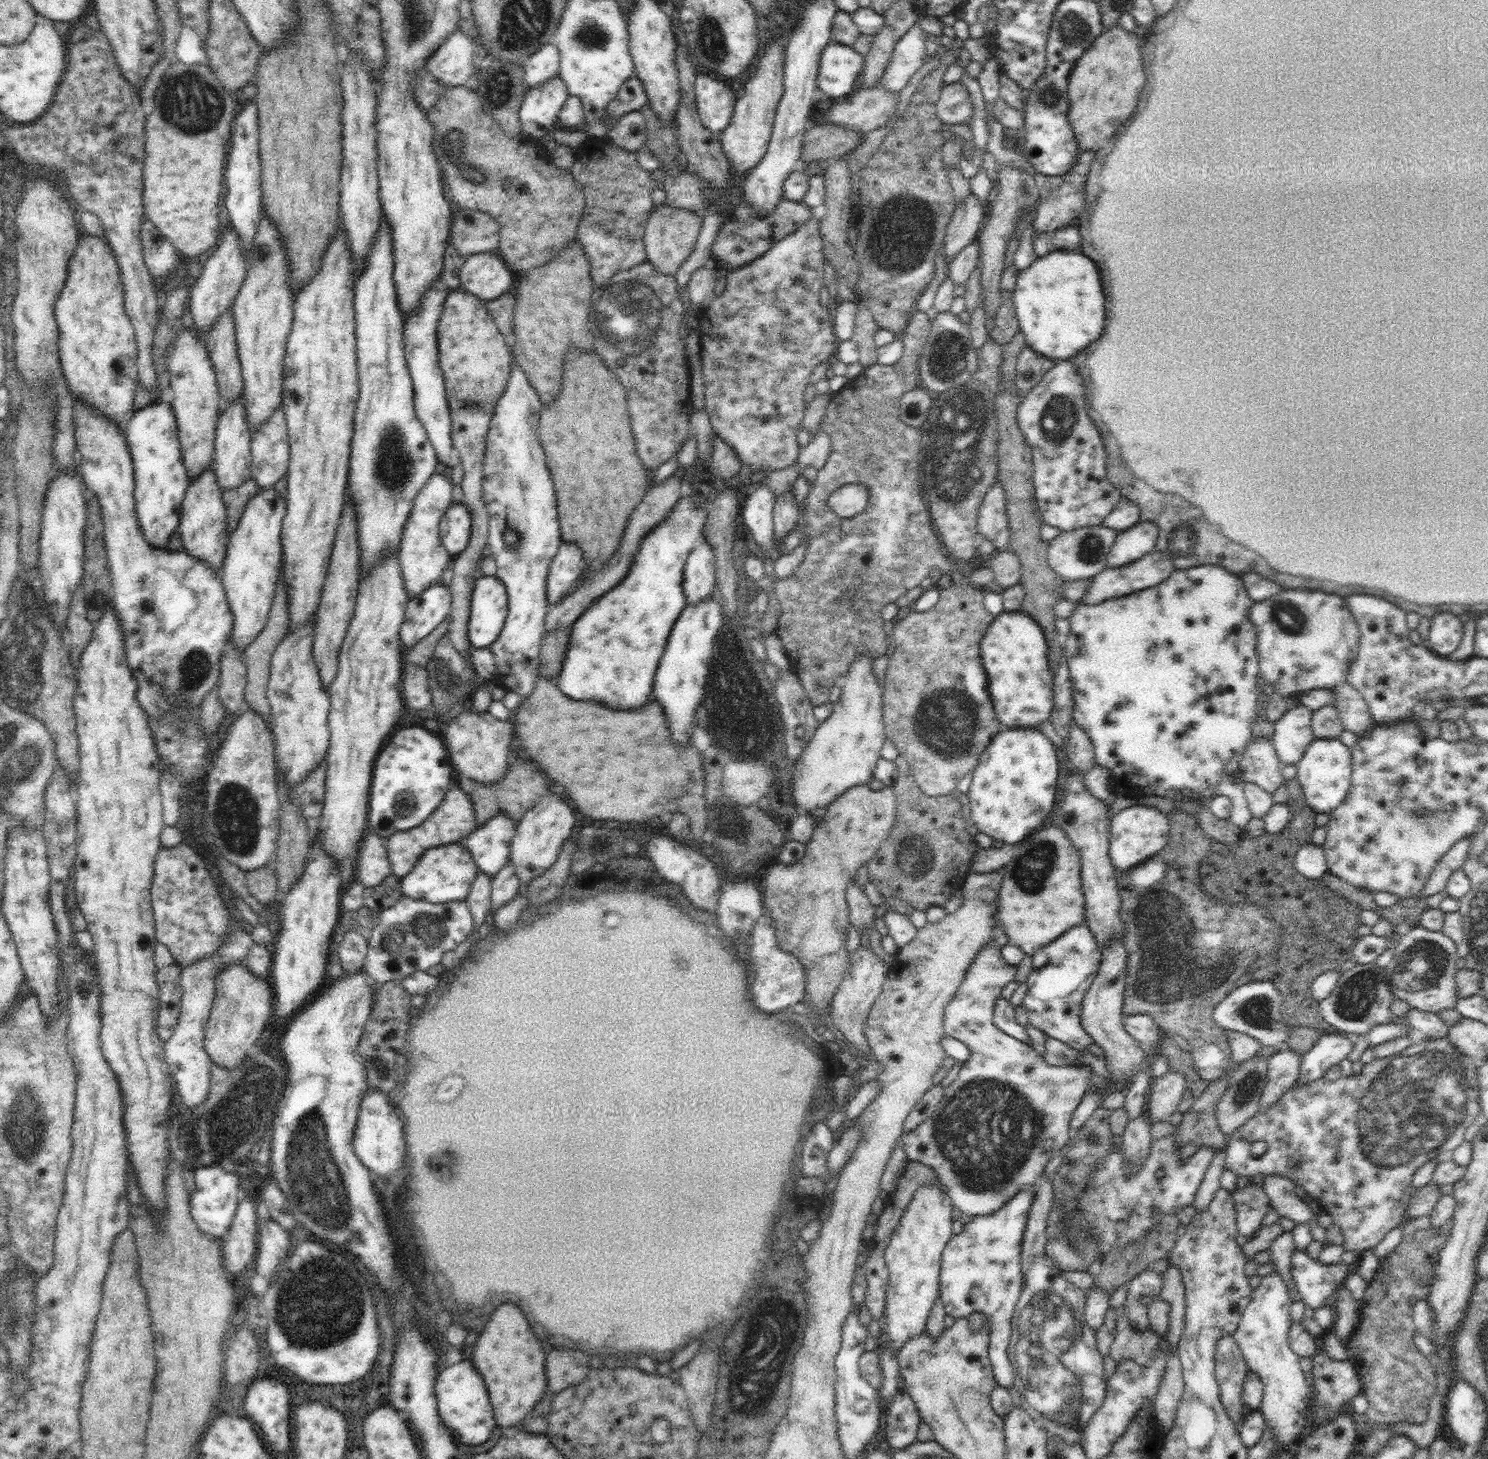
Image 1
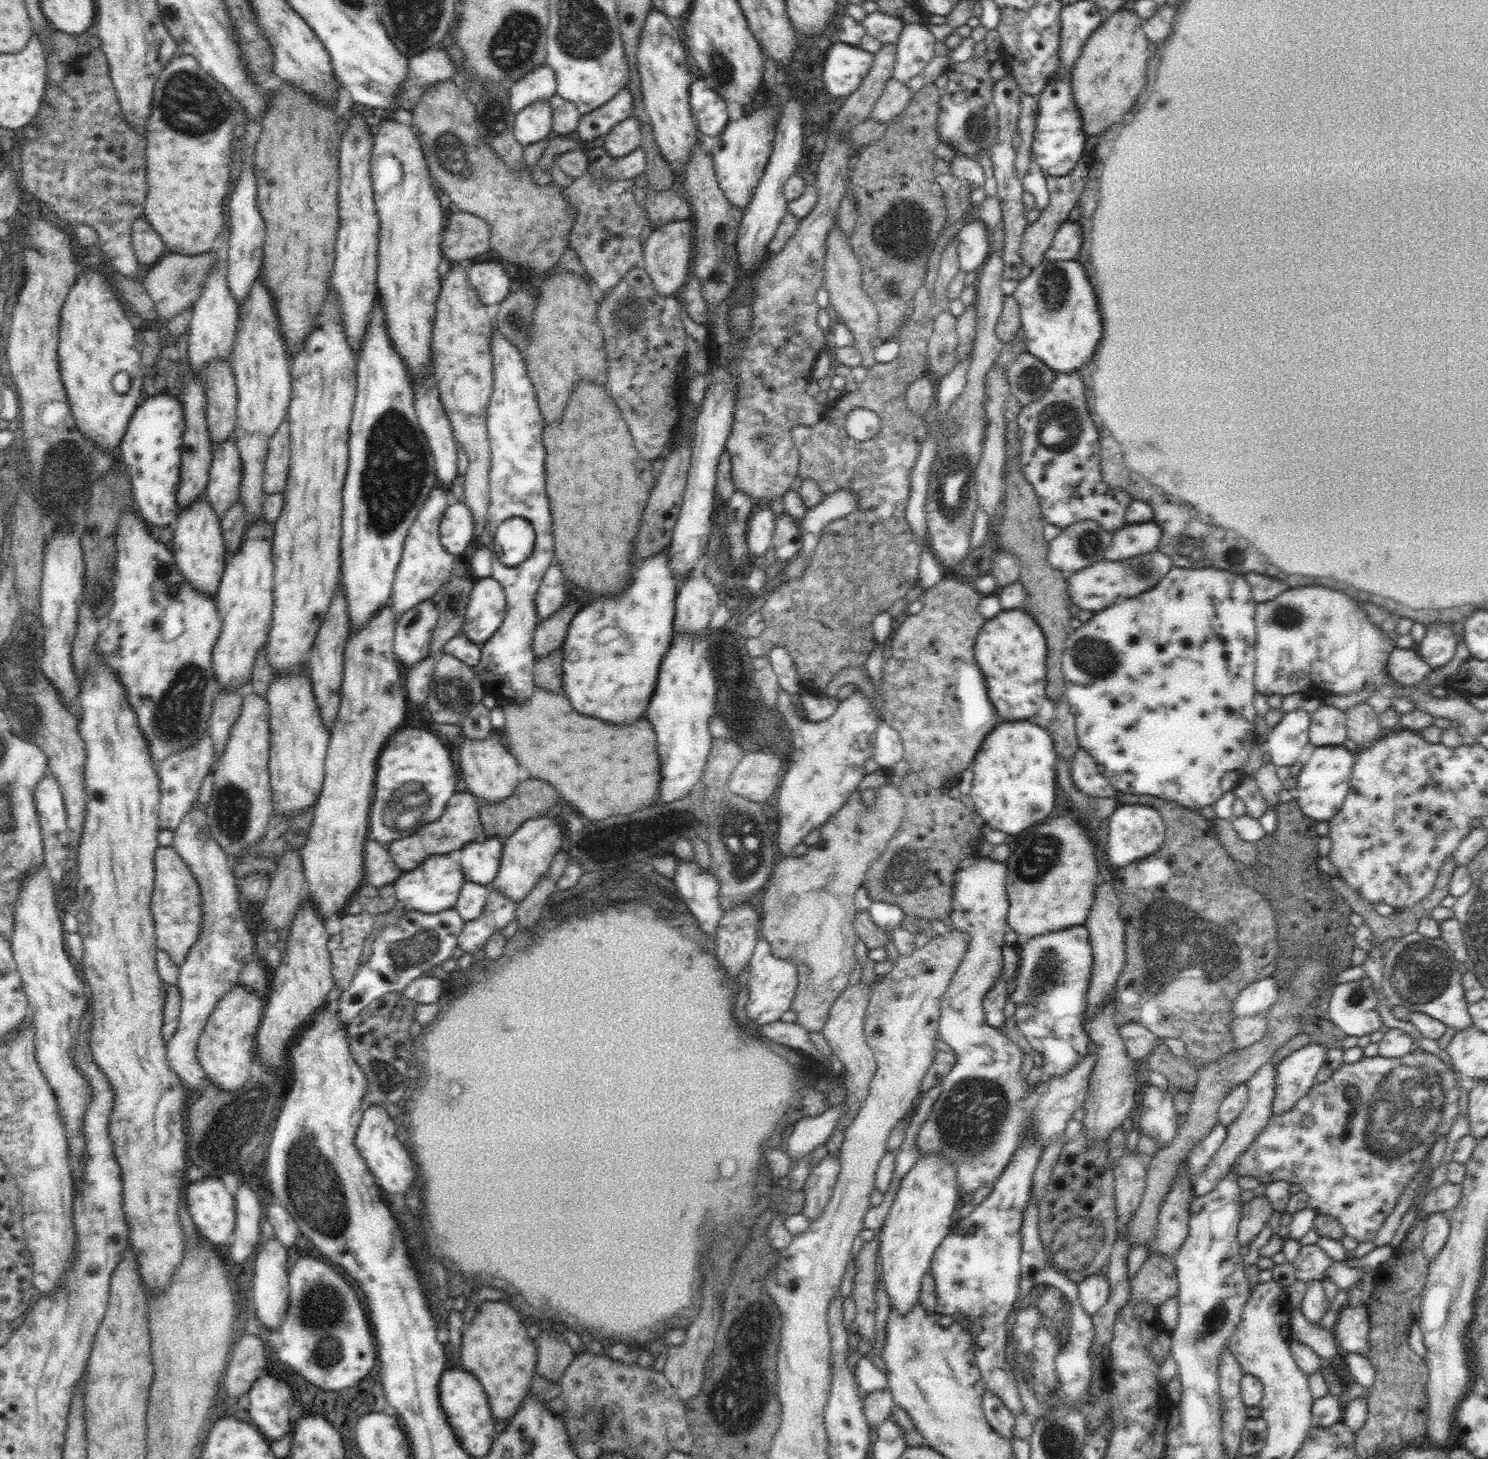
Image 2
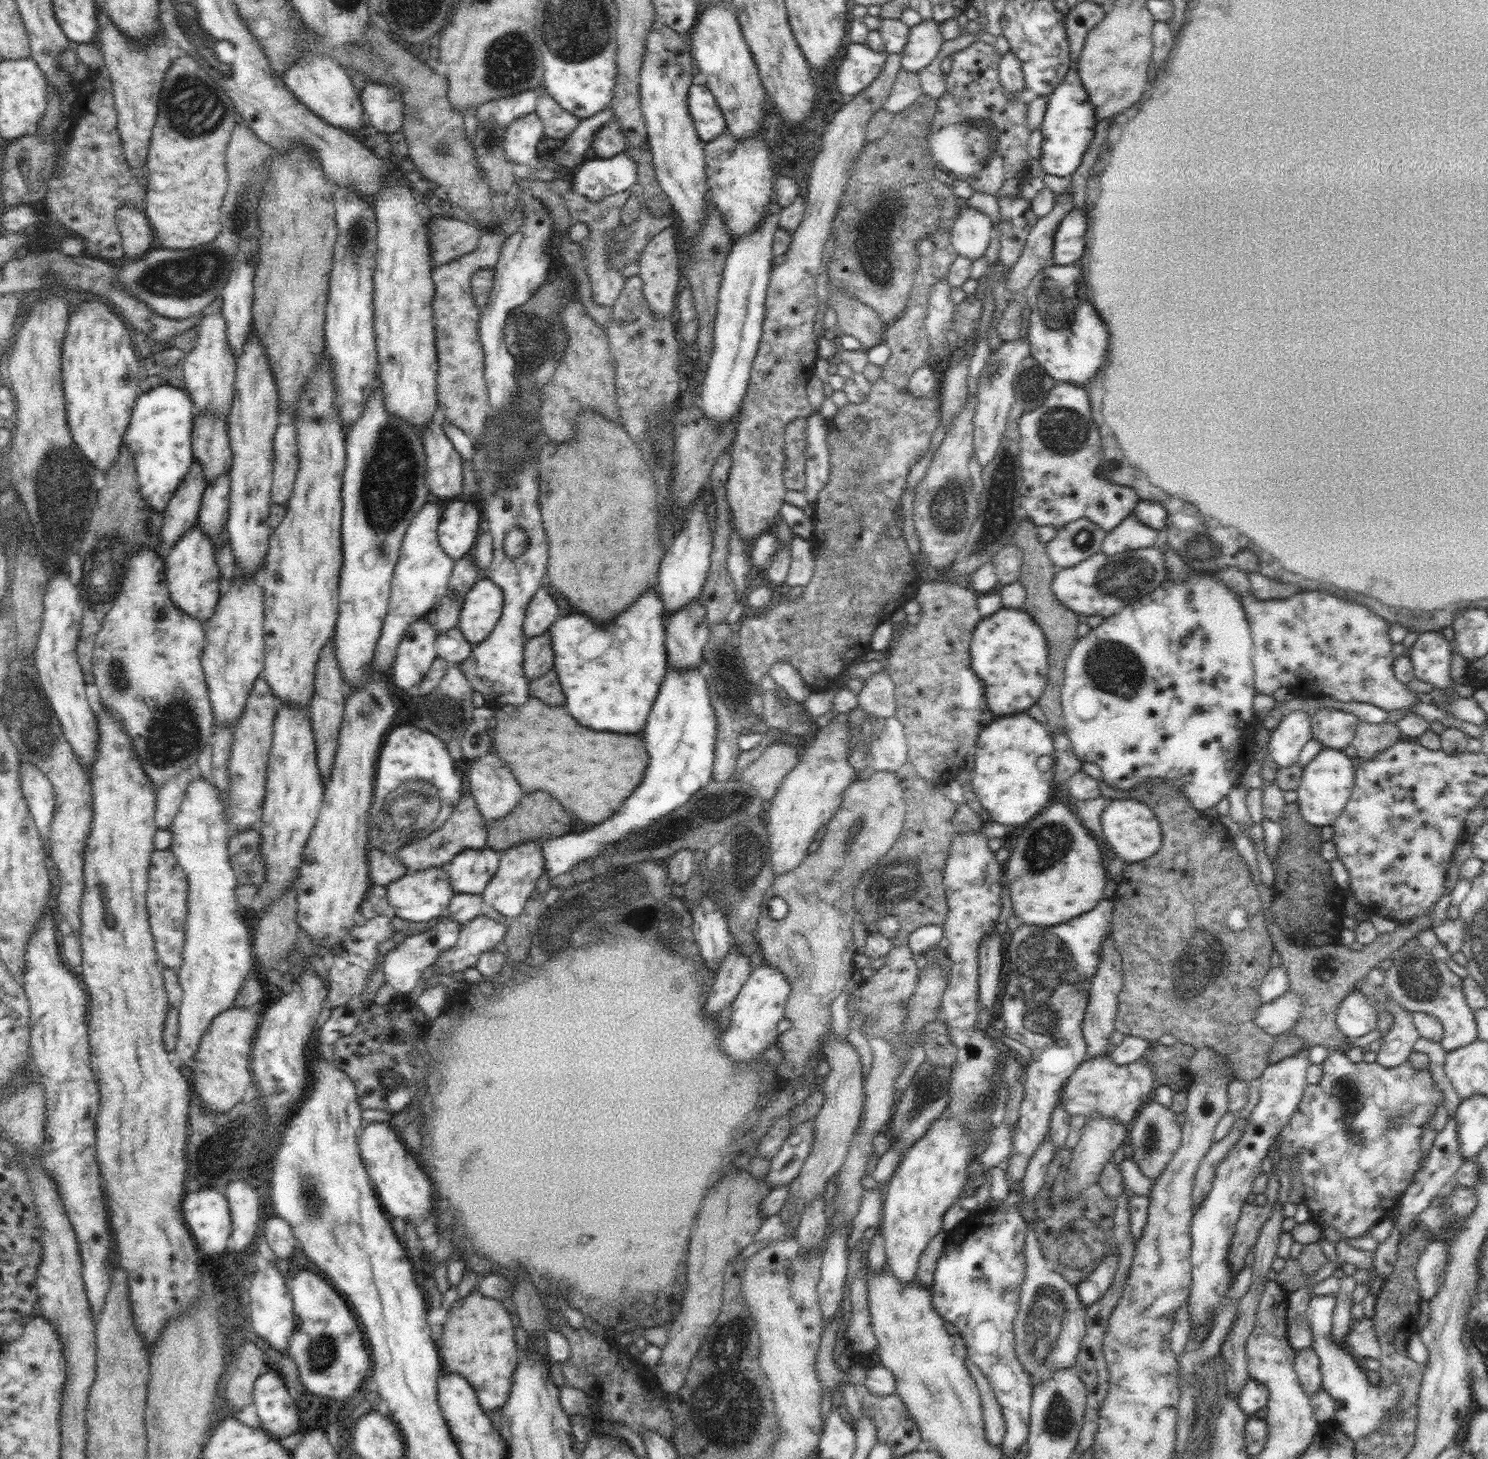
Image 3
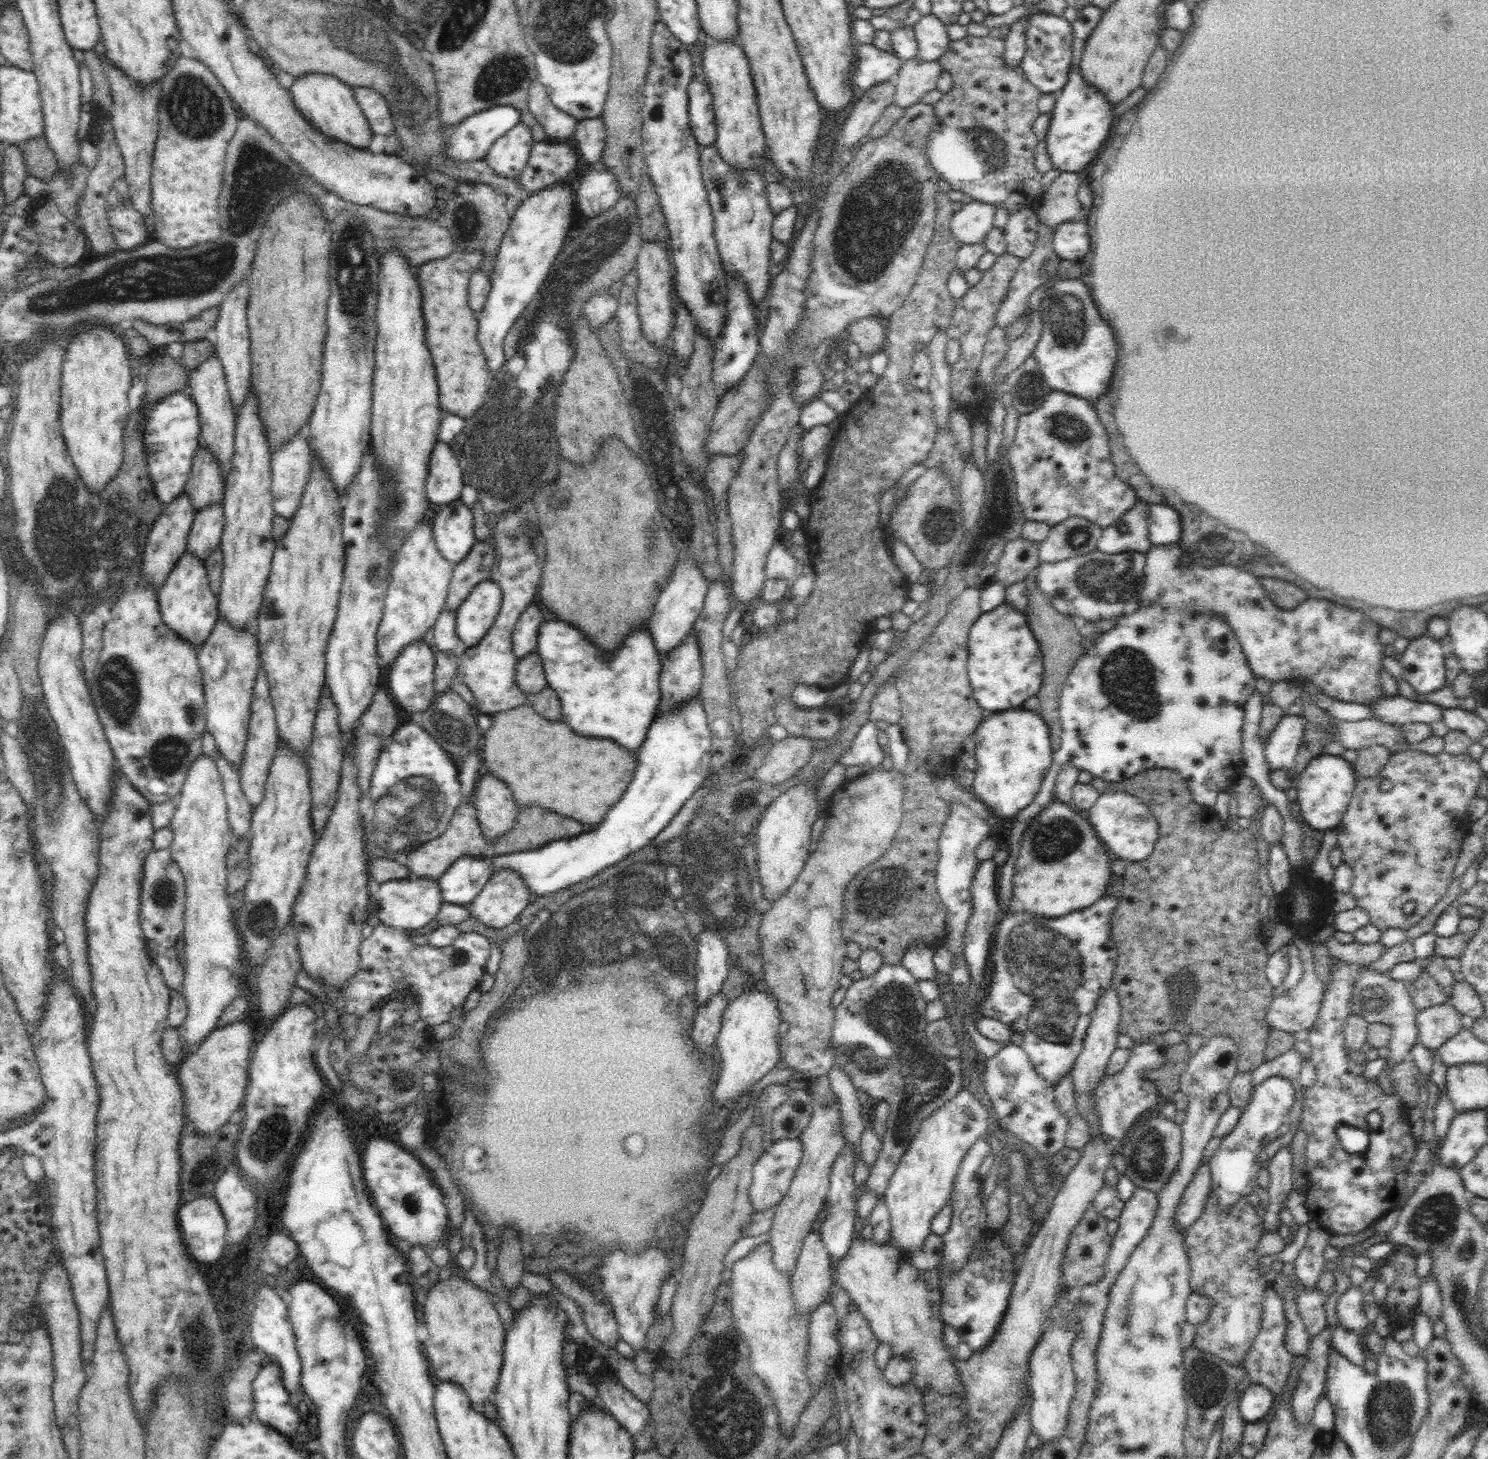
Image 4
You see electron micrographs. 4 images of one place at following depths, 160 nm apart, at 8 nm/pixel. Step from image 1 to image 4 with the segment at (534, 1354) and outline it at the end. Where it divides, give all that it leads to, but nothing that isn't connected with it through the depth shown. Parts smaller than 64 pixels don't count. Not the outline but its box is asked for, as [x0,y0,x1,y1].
[424,1272,506,1412]

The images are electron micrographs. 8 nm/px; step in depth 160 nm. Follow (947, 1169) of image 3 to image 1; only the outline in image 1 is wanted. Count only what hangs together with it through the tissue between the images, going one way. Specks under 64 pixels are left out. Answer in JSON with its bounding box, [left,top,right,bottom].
[882,1183,956,1353]

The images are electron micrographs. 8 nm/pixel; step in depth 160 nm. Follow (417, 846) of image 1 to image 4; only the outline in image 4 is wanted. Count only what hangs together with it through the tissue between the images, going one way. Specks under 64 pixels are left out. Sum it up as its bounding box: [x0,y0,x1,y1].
[392,804,490,881]

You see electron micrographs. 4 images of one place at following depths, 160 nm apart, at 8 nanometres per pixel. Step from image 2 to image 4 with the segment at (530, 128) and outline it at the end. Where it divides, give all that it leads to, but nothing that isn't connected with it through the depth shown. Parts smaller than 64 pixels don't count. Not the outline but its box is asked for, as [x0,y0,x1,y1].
[485,122,534,179]

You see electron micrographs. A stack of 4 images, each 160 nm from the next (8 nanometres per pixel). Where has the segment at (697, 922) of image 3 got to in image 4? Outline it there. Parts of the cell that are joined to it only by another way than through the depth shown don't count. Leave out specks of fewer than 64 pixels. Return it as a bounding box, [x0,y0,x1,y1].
[695,929,729,1006]

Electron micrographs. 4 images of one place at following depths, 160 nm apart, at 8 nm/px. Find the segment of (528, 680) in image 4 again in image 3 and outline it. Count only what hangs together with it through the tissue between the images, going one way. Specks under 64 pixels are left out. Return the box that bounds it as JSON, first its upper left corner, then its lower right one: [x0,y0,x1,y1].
[523,630,554,680]

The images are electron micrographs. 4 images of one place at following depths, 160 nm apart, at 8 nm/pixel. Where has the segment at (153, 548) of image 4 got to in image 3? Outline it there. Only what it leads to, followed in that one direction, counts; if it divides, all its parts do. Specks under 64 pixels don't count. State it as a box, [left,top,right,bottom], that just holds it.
[160,459,206,546]

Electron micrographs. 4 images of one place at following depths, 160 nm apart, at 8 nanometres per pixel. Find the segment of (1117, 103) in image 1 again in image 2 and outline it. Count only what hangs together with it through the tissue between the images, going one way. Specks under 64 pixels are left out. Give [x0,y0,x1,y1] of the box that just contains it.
[1072,7,1148,136]

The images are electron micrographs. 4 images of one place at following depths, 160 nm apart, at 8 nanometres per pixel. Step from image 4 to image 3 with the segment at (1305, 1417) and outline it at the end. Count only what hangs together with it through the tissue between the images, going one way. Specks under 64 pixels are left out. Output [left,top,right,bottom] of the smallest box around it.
[1294,1347,1323,1398]

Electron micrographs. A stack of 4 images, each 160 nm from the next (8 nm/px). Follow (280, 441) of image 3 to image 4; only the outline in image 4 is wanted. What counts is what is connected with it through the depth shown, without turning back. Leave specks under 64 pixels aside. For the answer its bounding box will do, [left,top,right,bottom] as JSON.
[271,432,312,522]

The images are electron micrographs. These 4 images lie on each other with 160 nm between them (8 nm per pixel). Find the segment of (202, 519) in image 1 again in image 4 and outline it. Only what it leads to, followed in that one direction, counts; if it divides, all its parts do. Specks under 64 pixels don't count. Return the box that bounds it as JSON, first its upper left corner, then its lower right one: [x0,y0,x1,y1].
[156,550,220,651]

